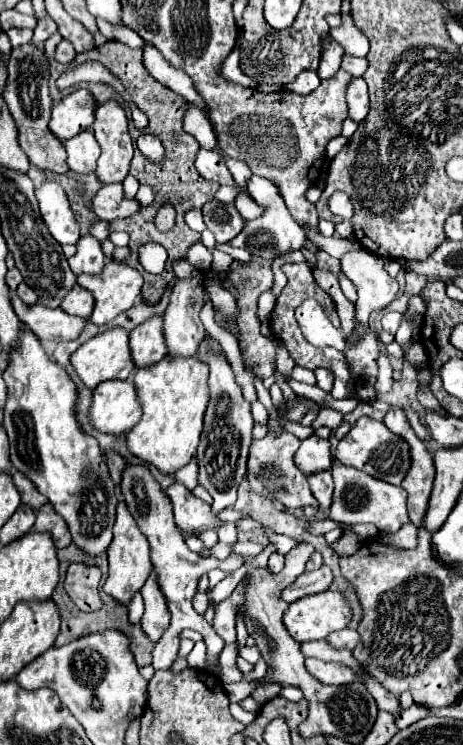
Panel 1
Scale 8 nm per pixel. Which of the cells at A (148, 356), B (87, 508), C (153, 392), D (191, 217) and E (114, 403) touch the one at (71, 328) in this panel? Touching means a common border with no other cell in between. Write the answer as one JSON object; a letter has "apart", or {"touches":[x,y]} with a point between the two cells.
{"A":"apart","B":{"touches":[32,332]},"C":"apart","D":"apart","E":"apart"}

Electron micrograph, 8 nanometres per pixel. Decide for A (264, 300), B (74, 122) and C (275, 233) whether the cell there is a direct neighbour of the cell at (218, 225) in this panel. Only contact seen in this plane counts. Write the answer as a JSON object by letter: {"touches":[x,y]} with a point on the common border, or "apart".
{"A":"apart","B":"apart","C":{"touches":[238,232]}}

